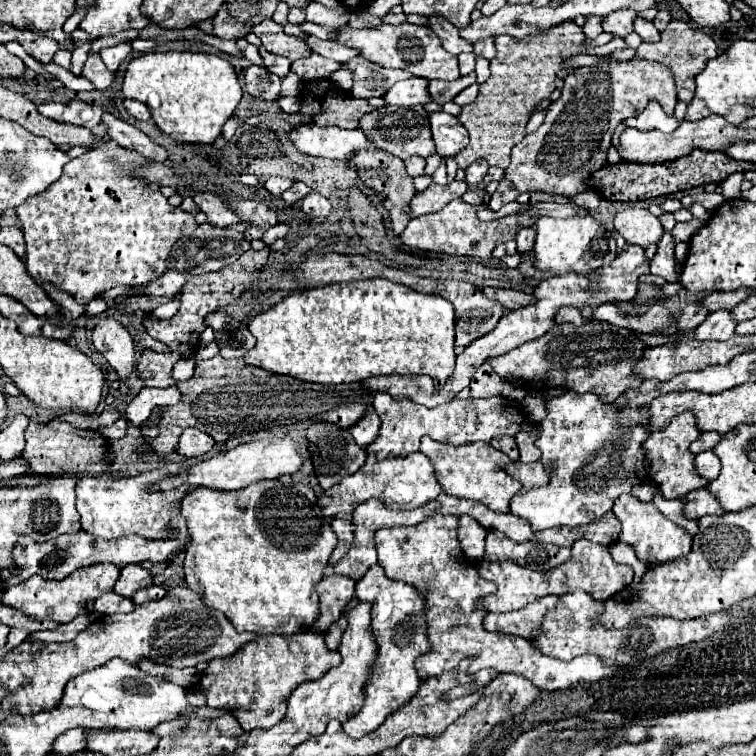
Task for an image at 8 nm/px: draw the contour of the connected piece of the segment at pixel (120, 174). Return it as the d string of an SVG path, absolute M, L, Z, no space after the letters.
M112 139L101 142L97 150L89 150L87 154L67 162L55 184L15 208L27 244L25 266L37 282L57 284L79 304L87 304L101 290L117 284L147 284L167 270L165 260L171 246L177 238L189 236L197 222L193 214L169 206L167 198L159 190L147 188L137 175L137 170L147 162L148 158L119 146Z

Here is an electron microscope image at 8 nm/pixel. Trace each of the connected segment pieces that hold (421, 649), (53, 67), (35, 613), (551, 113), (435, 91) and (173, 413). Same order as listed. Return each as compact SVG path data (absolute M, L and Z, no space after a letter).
M379 564L371 566L367 574L357 582L355 596L359 600L369 600L373 602L373 628L377 632L377 646L379 646L379 656L377 656L377 672L373 672L373 680L365 686L365 702L363 708L359 710L357 716L349 718L343 724L343 730L353 736L361 738L369 734L371 730L379 728L383 720L389 716L389 712L395 712L401 704L409 702L409 698L419 690L421 678L415 670L415 660L421 658L423 654L429 652L429 640L427 640L427 622L425 622L425 612L427 612L427 602L423 594L413 588L407 582L399 580L389 580Z
M55 62L43 64L43 68L45 68L51 76L55 76L57 80L61 80L61 82L65 84L65 88L71 88L71 90L75 90L75 92L77 92L77 90L93 90L93 86L91 86L89 80L85 80L83 76L75 76L75 74L71 74L69 70L57 66Z
M103 562L103 564L79 568L77 572L63 578L61 582L59 580L43 580L41 576L31 576L29 580L23 580L15 586L9 586L3 594L3 602L5 602L5 606L11 606L11 608L23 612L29 618L55 620L55 622L67 624L73 618L77 618L79 614L91 614L95 600L107 592L113 592L113 586L119 578L119 572L121 570L117 566Z
M633 58L631 62L625 62L625 64L609 62L607 68L601 68L601 70L579 68L575 74L565 78L563 94L547 108L545 122L533 134L527 134L519 144L513 146L511 164L505 170L499 182L499 188L491 196L487 206L491 210L499 210L503 204L513 202L521 192L535 192L535 190L541 190L547 194L563 194L563 196L575 196L579 192L587 192L589 190L587 182L593 176L593 172L597 172L607 164L607 150L611 146L611 136L615 128L629 116L637 116L651 100L657 100L667 114L673 114L677 104L675 84L673 84L671 72L663 64Z
M467 74L461 76L457 80L429 80L429 96L433 102L437 104L445 104L449 100L453 100L461 90L465 90L467 86L471 86L475 82L475 74Z
M221 354L209 360L197 360L195 374L185 382L177 382L177 388L181 392L179 404L159 406L159 434L149 440L149 448L159 458L165 458L167 454L177 450L179 436L189 426L207 432L217 442L225 442L243 432L247 434L263 428L285 426L307 418L325 420L337 424L339 428L351 428L369 408L373 408L373 394L365 390L361 382L339 386L299 382L291 376L273 374L257 366L249 366L243 360L225 360Z

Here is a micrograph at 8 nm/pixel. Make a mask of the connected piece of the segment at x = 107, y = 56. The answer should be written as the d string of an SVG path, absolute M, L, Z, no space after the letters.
M125 42L125 44L117 44L117 46L111 46L111 48L103 48L99 52L101 60L105 62L105 66L109 68L109 72L117 72L119 64L131 54L131 44Z

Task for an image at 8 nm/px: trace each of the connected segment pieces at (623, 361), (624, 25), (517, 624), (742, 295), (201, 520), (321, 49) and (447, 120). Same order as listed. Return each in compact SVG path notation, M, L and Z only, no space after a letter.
M581 308L581 316L587 320L583 326L555 324L541 338L525 342L507 354L489 358L491 368L507 382L529 392L545 392L549 388L567 388L575 392L593 392L605 404L611 404L627 388L637 388L643 378L633 374L633 366L643 358L645 344L641 338L609 322L593 320L593 308Z
M617 10L617 12L611 12L601 22L603 32L611 32L611 34L623 38L629 32L633 32L633 20L635 20L635 16L637 16L637 12L633 12L633 10Z
M545 596L521 610L515 612L505 612L505 614L493 614L489 612L483 620L485 628L489 632L505 632L513 636L525 636L533 638L541 632L543 618L549 610L553 610L559 604L559 596Z
M737 288L733 292L711 292L705 298L705 306L709 308L709 312L715 312L717 308L725 308L731 310L735 308L739 302L743 302L749 294L753 294L753 288Z
M291 476L261 480L235 492L199 488L181 502L181 514L187 520L191 544L185 556L185 582L191 590L203 594L209 608L221 610L237 632L293 636L307 632L319 618L317 584L325 576L337 536L329 520L315 510L317 496L305 486L291 482Z
M307 36L307 38L305 38L305 44L307 44L313 52L317 52L317 54L321 54L321 56L325 56L325 58L337 60L337 62L347 62L349 58L357 56L357 52L353 52L353 48L347 48L347 46L343 46L343 44L339 44L339 42L333 42L333 40L319 40L319 38L315 38L315 36Z
M431 112L429 124L433 132L433 142L437 146L437 152L445 156L455 156L461 148L465 148L465 142L469 142L465 126L457 120L457 116L445 114L445 112Z

